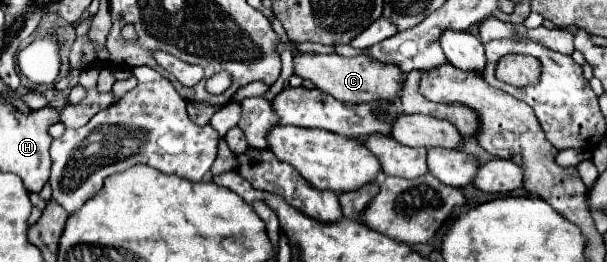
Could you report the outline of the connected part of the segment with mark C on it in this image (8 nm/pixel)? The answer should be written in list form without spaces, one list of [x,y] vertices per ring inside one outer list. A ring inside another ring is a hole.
[[[297,54],[293,58],[293,74],[303,80],[311,80],[315,88],[335,96],[341,102],[371,102],[371,100],[395,100],[403,86],[403,72],[395,66],[379,64],[367,56],[343,58],[339,54]]]

